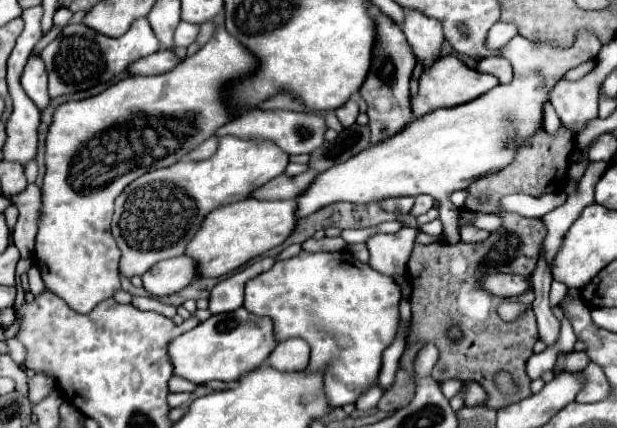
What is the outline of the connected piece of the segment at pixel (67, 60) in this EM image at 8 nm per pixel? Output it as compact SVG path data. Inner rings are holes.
M146 18L134 20L130 30L116 38L104 38L100 34L92 34L90 30L76 30L76 26L66 26L60 36L46 46L46 70L48 70L48 90L50 98L62 94L74 94L80 90L88 90L98 82L110 82L114 76L124 72L130 62L154 54L160 50L160 42L154 36Z

